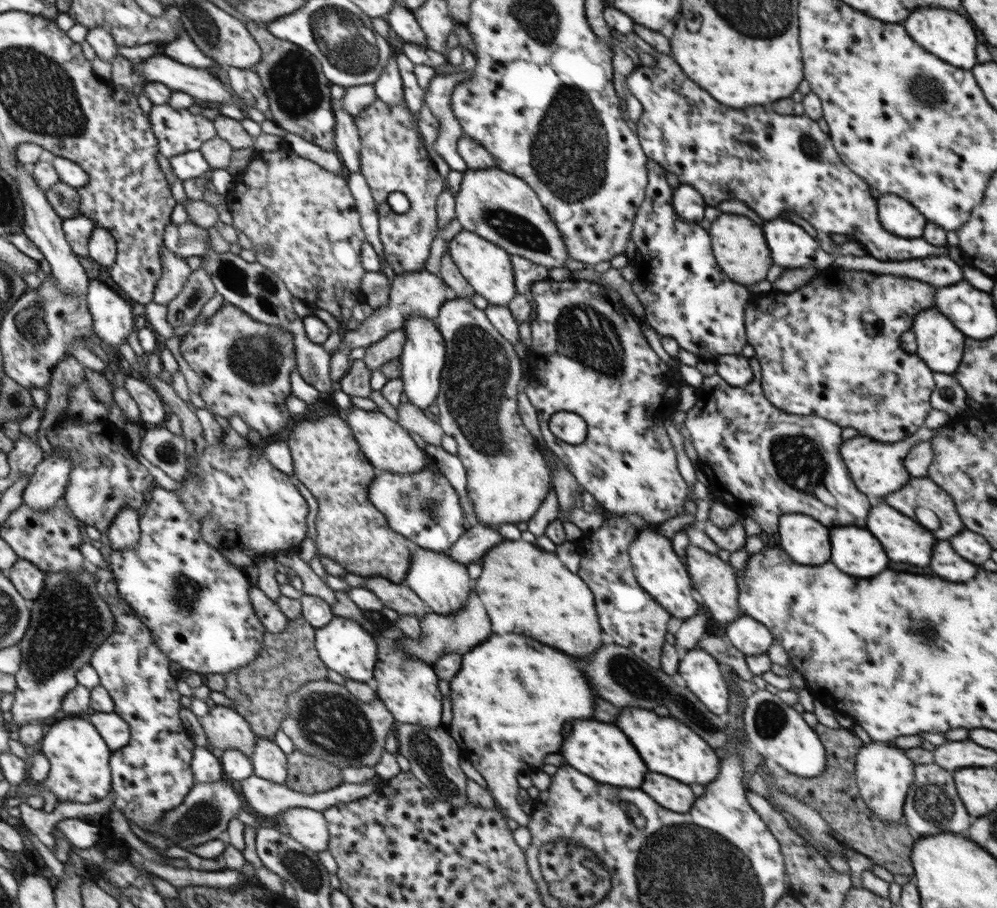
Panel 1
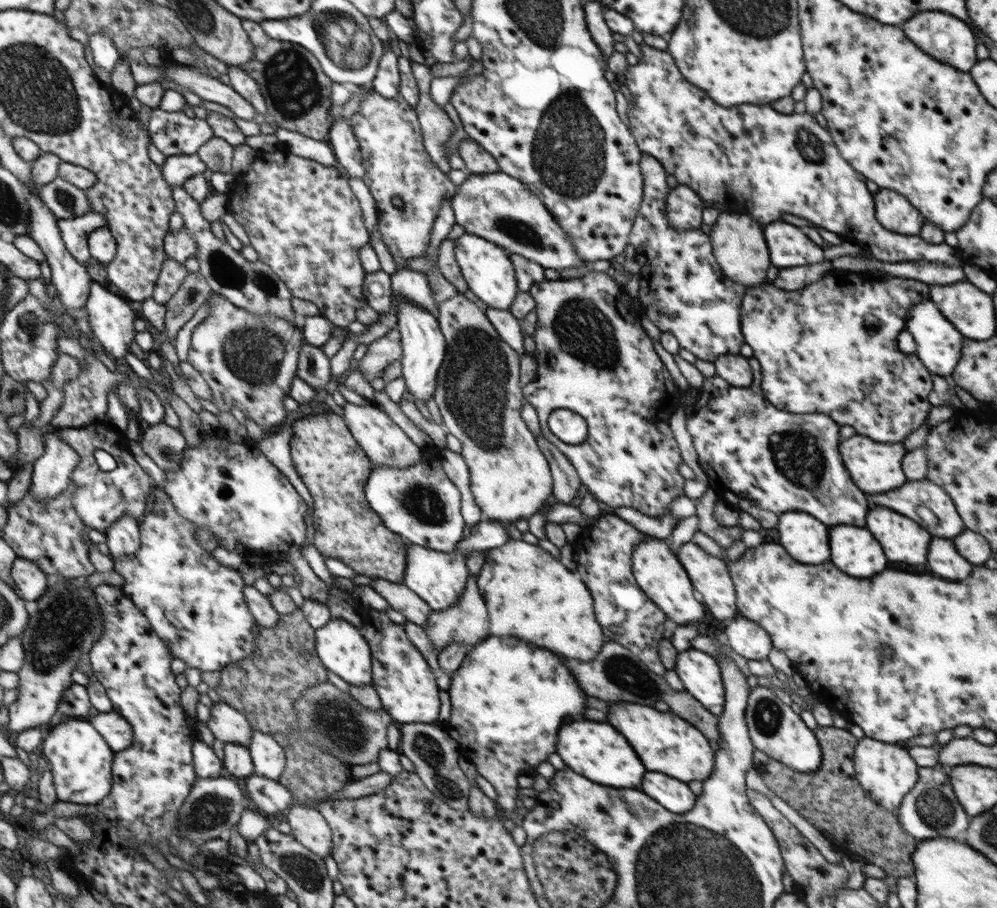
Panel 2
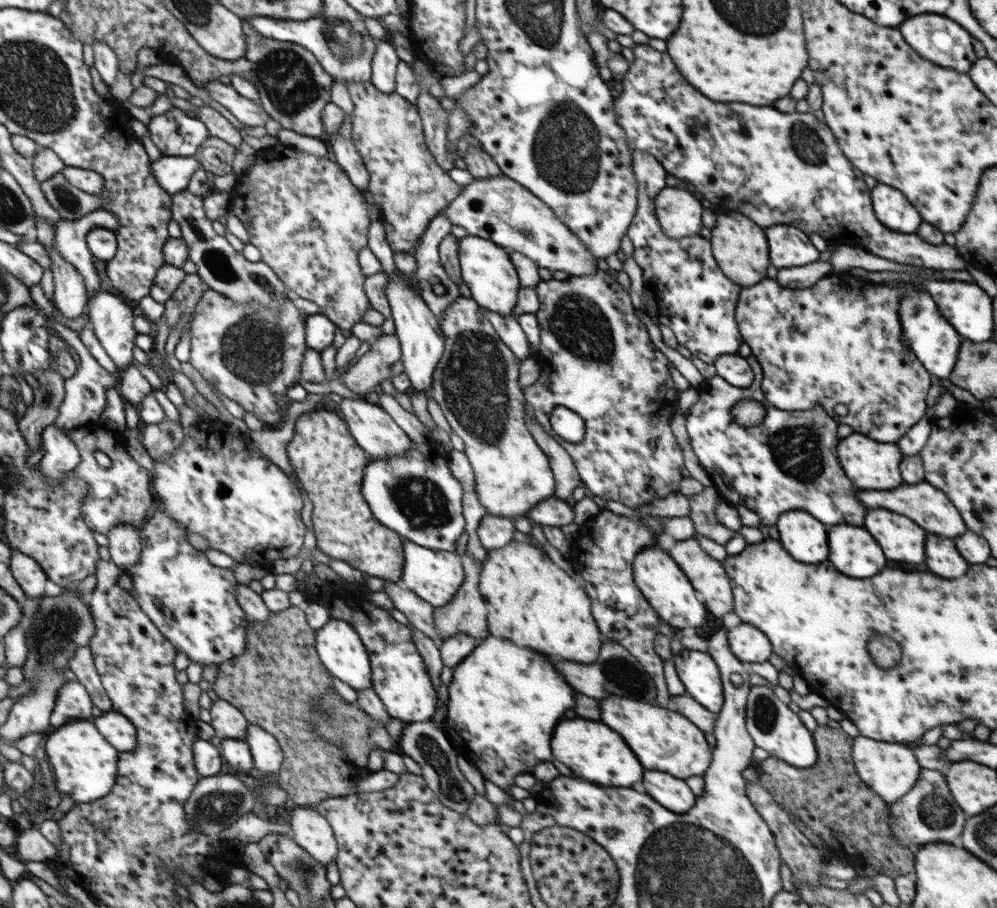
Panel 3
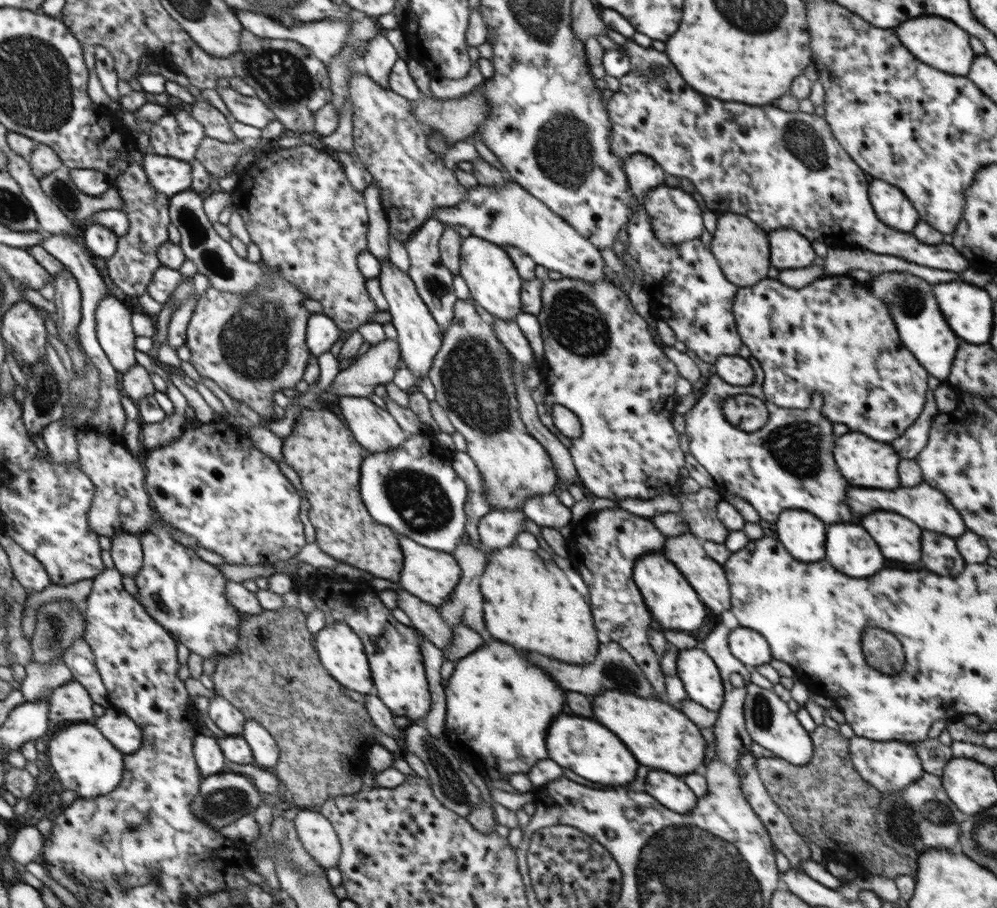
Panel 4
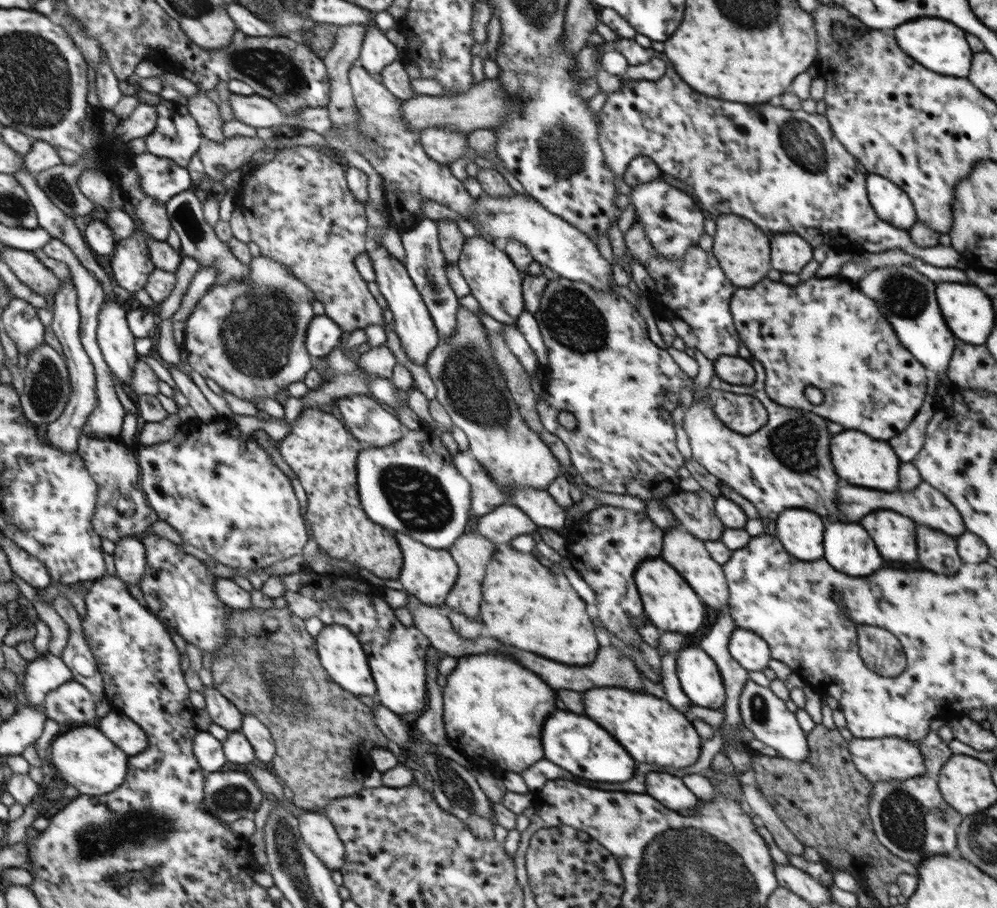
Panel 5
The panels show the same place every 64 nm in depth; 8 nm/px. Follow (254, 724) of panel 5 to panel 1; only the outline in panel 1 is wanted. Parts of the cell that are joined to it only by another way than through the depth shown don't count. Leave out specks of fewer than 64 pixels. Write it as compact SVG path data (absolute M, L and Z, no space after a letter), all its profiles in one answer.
M258 736L257 746L250 758L254 775L278 784L288 781L289 757L274 741Z

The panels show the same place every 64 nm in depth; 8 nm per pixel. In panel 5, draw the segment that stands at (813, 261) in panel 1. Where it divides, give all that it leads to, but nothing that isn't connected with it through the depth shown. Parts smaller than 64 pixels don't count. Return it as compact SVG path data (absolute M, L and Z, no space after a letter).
M773 234L769 239L772 244L772 268L777 271L801 273L802 268L813 258L813 248L799 234Z

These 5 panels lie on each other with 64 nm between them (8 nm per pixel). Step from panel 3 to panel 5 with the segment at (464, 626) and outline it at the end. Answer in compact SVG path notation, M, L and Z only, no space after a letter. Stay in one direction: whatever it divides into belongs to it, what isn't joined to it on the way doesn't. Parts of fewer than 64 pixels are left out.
M477 530L465 532L449 548L449 553L453 556L459 568L457 581L453 589L448 593L445 600L445 606L453 608L456 612L463 614L470 620L480 618L480 602L482 602L482 592L480 592L480 582L484 578L486 565L490 562L492 555L498 550L495 543L484 538Z

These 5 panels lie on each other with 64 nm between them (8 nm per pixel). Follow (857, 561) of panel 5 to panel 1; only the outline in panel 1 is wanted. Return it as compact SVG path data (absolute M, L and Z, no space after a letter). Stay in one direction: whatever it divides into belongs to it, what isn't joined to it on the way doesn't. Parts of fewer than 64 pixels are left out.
M838 526L830 530L832 562L856 578L872 578L888 566L888 556L880 542L864 528Z

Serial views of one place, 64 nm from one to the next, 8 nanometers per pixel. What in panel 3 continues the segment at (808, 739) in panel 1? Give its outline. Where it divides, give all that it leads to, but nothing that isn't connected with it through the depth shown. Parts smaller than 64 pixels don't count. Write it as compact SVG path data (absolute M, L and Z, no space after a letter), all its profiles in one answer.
M751 686L745 708L746 728L755 746L770 753L770 757L778 758L799 769L814 767L818 756L813 732L804 727L798 717L787 704L780 701L767 686Z

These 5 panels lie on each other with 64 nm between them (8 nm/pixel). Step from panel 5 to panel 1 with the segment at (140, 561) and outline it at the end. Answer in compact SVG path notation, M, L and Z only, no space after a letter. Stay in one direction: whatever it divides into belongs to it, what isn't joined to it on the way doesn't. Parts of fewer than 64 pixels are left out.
M124 505L114 517L111 525L107 528L108 538L112 542L112 549L134 549L138 544L141 532L139 512L130 505Z

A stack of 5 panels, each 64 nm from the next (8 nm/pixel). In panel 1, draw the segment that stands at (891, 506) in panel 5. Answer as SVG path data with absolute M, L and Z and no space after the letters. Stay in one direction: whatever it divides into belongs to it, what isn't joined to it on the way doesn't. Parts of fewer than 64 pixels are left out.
M928 476L912 478L904 488L890 494L886 504L914 520L916 508L930 508L940 518L940 528L932 532L940 540L952 538L965 528L952 497Z

